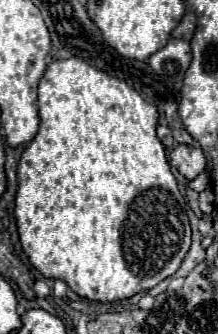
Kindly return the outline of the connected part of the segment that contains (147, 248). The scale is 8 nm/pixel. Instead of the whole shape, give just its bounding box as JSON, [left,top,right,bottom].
[16,57,190,301]

